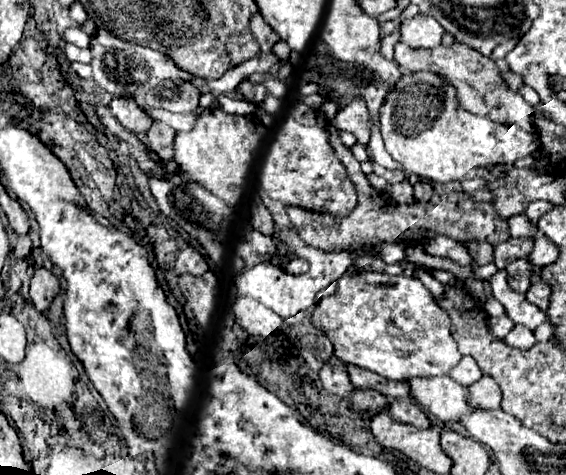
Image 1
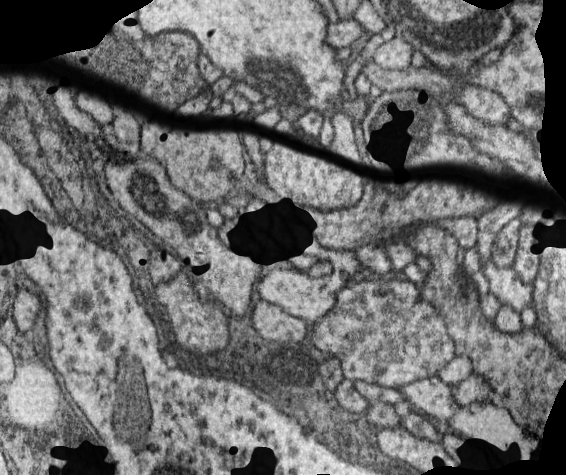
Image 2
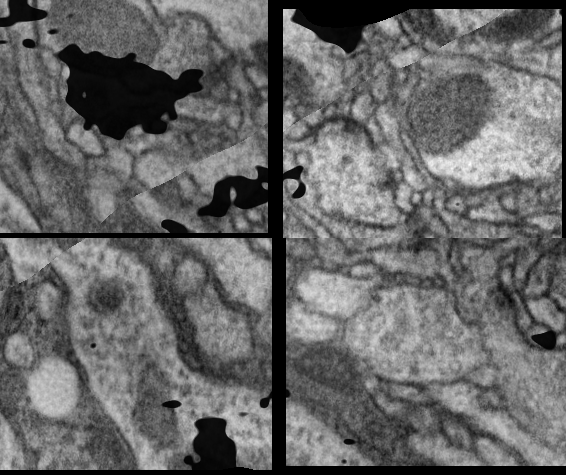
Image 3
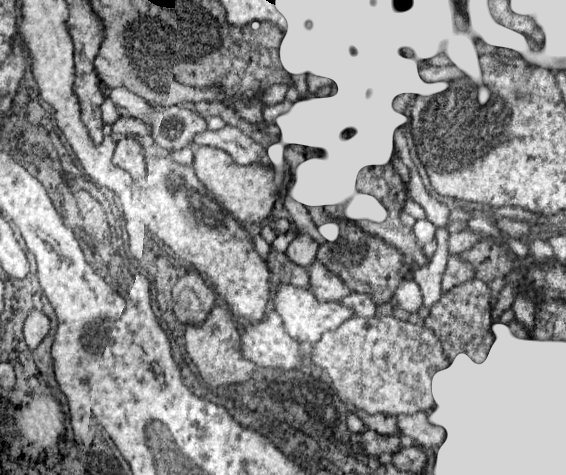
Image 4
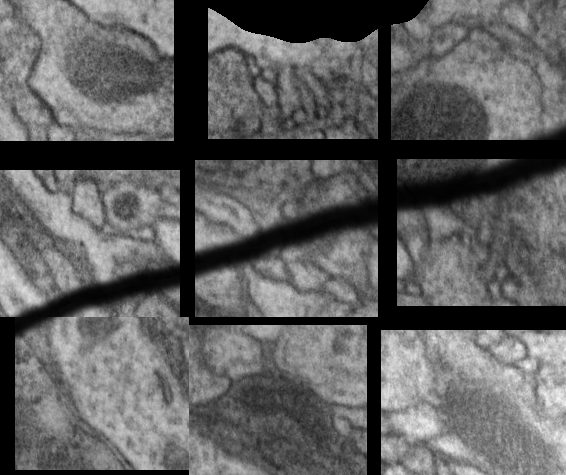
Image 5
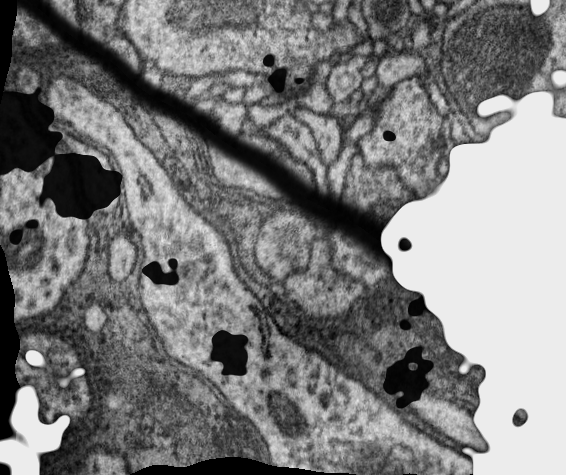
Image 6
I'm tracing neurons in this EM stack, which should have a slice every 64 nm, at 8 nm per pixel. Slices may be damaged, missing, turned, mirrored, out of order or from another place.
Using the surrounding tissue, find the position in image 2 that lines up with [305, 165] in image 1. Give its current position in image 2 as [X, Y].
[310, 164]

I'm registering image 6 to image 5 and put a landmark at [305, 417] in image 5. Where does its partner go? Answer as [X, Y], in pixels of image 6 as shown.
[429, 331]

